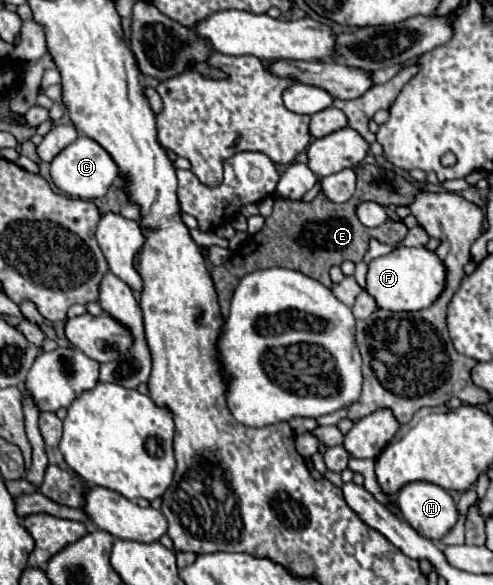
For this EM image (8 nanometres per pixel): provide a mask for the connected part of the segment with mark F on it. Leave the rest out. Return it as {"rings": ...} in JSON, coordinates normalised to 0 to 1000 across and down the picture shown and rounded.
{"rings":[[[860,421],[803,424],[791,434],[763,441],[746,451],[742,499],[763,509],[767,526],[795,533],[844,533],[876,523],[905,492],[901,448]]]}

